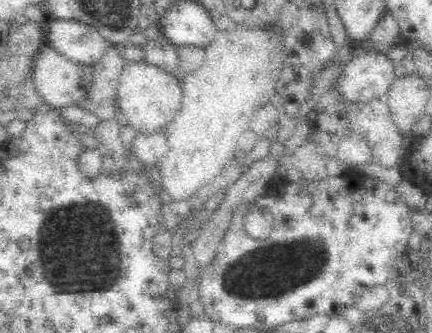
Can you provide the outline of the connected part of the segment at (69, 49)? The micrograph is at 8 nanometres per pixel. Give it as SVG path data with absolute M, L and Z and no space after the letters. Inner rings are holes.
M48 20L47 31L53 51L85 66L98 63L109 49L100 33L76 20Z

